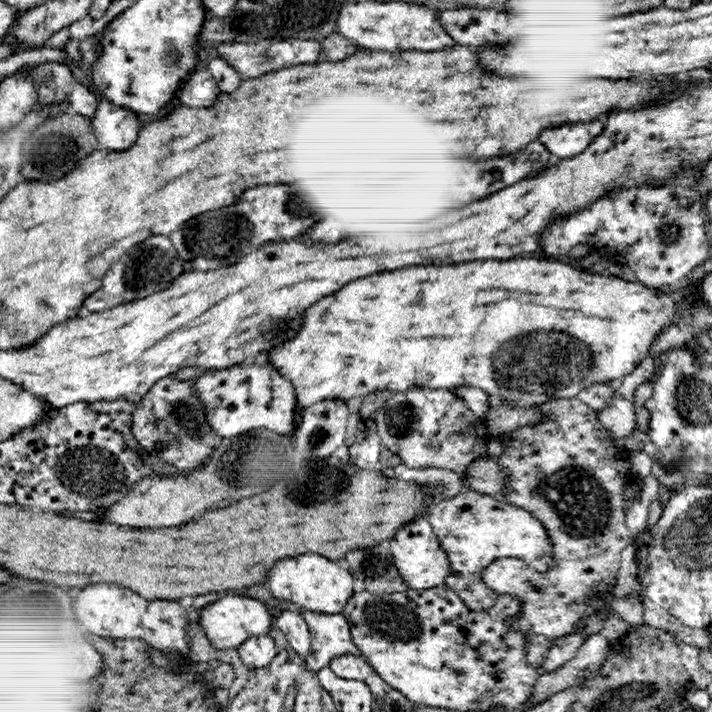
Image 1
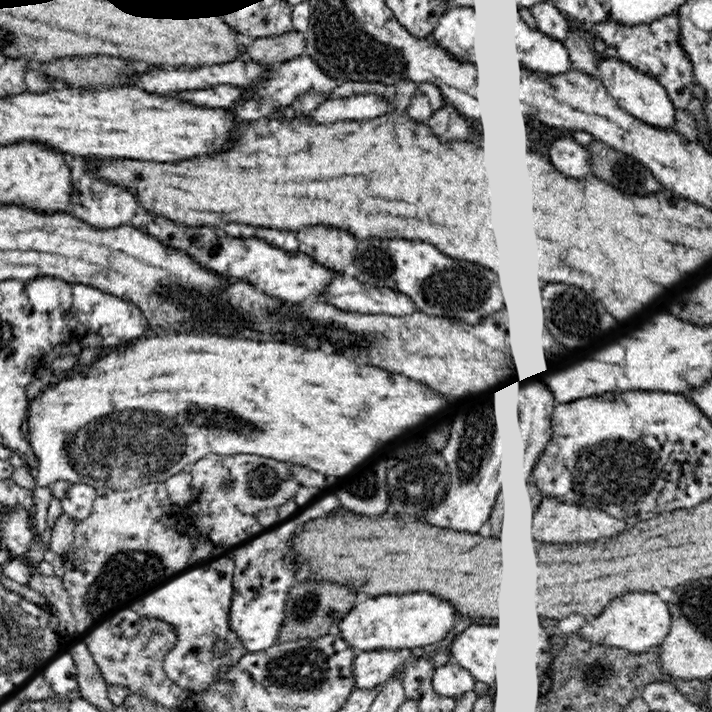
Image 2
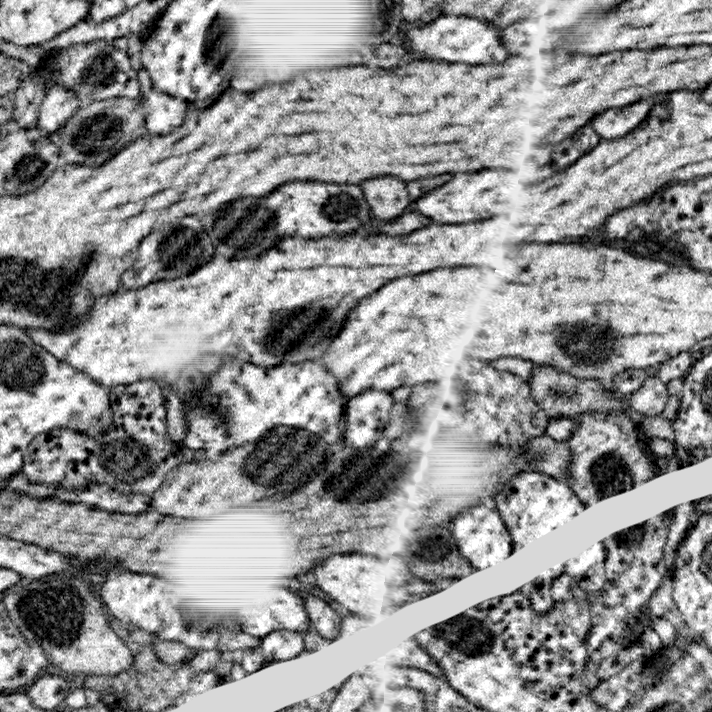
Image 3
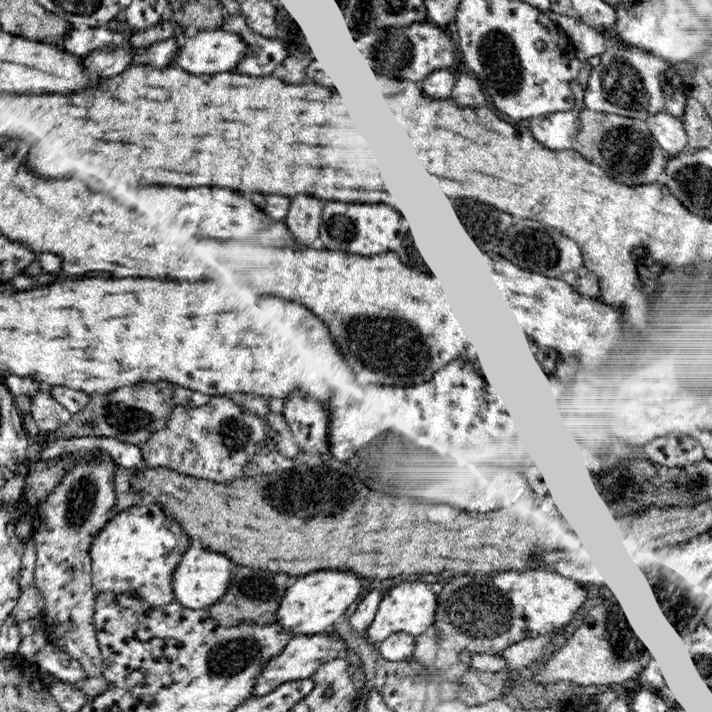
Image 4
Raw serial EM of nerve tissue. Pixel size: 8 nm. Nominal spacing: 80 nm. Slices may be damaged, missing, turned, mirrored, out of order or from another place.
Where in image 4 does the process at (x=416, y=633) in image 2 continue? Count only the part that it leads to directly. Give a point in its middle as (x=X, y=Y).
(x=318, y=601)

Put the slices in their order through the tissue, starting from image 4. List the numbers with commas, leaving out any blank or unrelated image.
4, 3, 1, 2

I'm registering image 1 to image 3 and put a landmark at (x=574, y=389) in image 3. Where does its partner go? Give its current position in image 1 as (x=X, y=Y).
(x=526, y=410)

